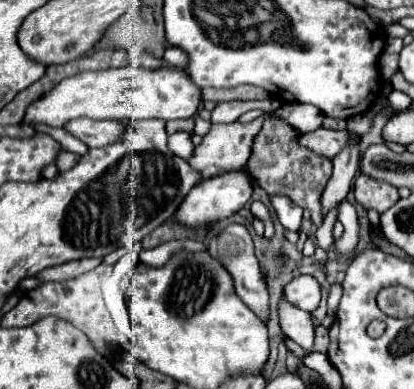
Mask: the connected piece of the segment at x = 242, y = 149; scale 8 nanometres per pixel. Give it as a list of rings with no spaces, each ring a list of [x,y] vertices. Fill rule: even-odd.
[[[266,113],[251,121],[251,123],[241,123],[241,121],[233,121],[233,123],[221,123],[221,125],[211,125],[209,133],[203,137],[201,145],[195,147],[195,155],[189,159],[189,165],[195,167],[197,171],[201,171],[203,179],[221,175],[221,173],[229,173],[229,171],[237,171],[243,169],[247,165],[247,159],[251,155],[251,141],[253,137],[259,133],[261,123],[272,117],[272,113]]]

